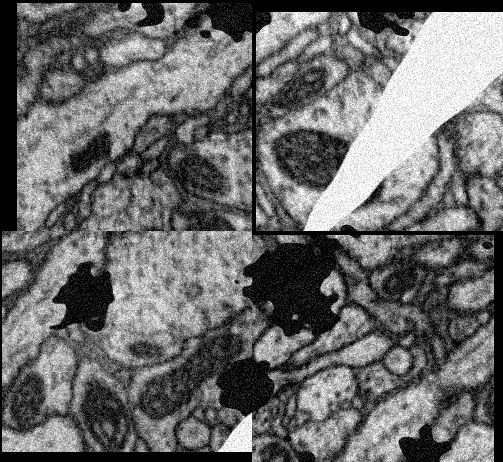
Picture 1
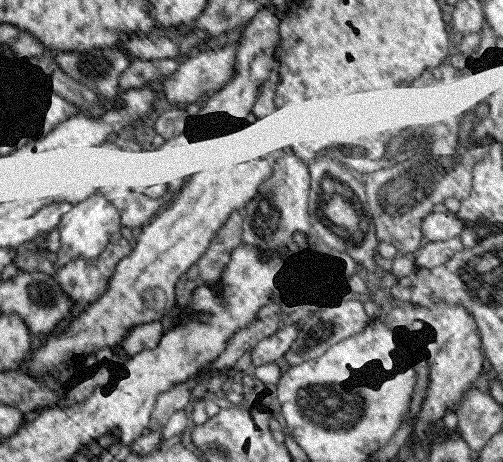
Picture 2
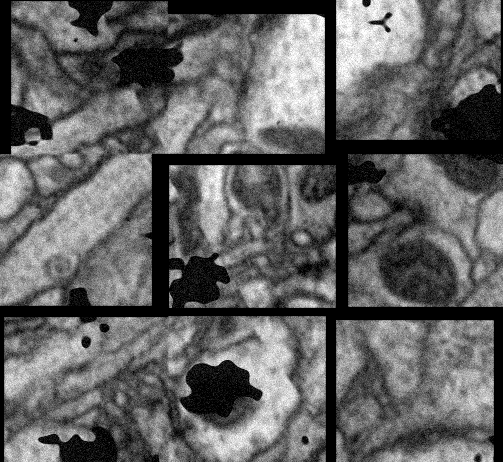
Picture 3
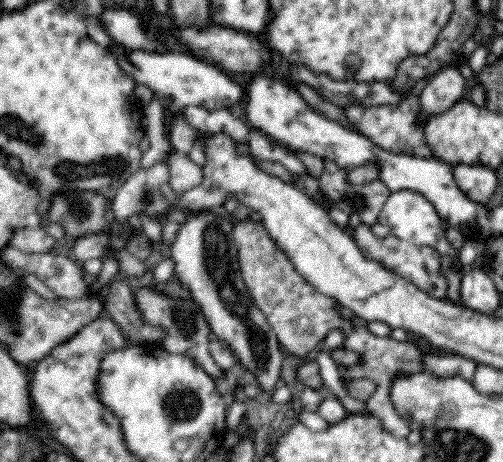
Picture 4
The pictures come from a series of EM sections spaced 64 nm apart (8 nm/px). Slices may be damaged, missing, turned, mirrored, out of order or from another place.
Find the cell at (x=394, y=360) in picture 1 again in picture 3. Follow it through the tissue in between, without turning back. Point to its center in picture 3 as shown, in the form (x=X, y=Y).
(x=69, y=154)

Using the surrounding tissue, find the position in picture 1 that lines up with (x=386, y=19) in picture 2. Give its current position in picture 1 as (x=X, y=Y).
(x=208, y=254)

